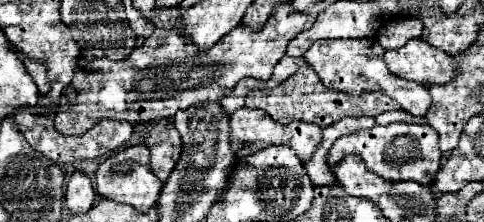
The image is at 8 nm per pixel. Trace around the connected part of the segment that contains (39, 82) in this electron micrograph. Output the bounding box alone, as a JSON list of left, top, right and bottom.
[20,54,50,94]

